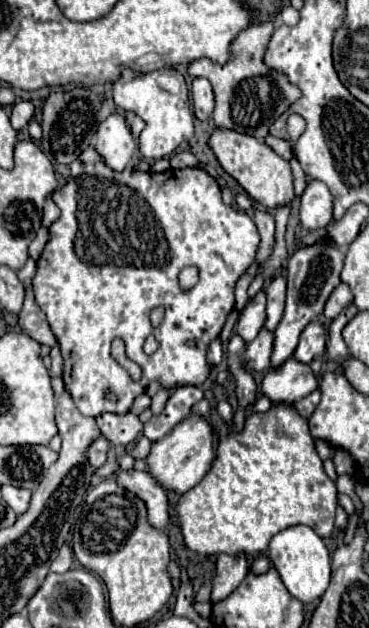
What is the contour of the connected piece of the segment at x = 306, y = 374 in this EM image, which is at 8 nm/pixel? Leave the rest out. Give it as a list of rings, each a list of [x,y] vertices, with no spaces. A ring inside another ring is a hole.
[[[297,359],[285,361],[277,371],[269,371],[263,379],[263,393],[273,403],[293,403],[307,397],[319,387],[317,375],[309,365]]]

